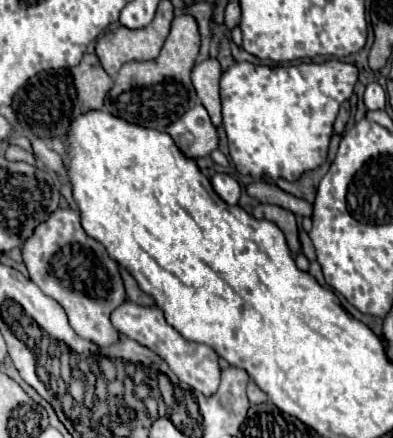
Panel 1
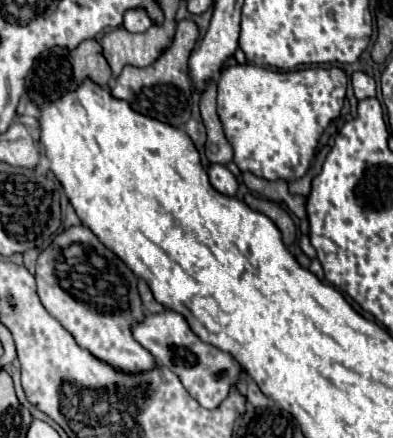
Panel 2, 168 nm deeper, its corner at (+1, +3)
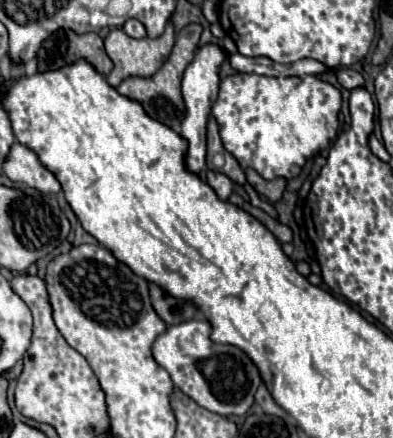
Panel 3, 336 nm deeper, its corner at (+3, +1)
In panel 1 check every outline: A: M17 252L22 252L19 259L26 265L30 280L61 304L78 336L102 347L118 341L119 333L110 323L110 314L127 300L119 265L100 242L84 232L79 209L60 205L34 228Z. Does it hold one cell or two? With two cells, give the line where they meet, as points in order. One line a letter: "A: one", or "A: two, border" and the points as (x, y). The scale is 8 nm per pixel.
A: one

